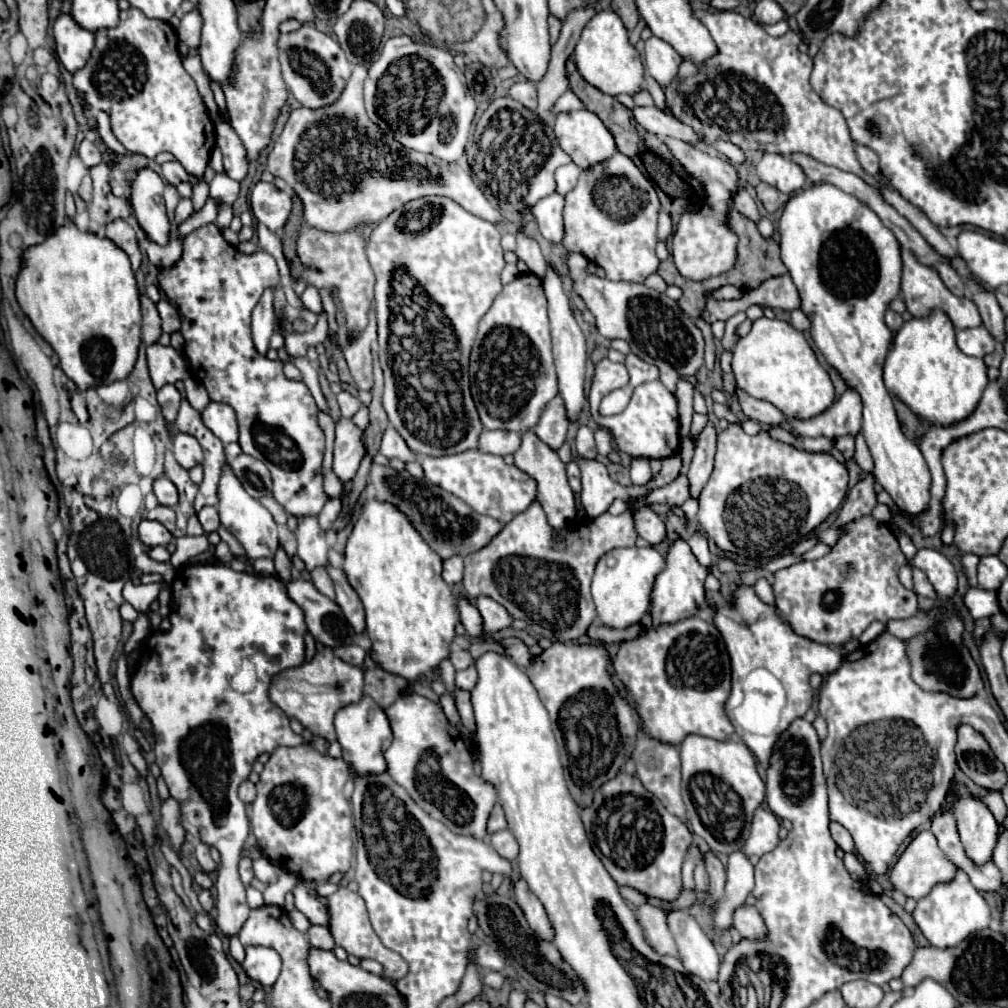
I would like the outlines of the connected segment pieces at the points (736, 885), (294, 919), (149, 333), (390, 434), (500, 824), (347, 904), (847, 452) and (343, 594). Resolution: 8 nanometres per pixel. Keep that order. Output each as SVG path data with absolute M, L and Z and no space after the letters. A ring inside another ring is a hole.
M735 852L727 862L727 884L725 896L717 906L715 924L719 930L727 930L731 926L731 914L737 906L745 904L747 896L753 892L753 864L743 852Z
M289 910L287 914L289 914L289 918L291 918L291 924L293 924L299 932L307 934L307 930L309 930L309 926L311 926L309 918L307 918L303 912L299 912L299 910Z
M141 296L141 312L143 312L141 336L143 336L143 342L149 346L149 344L155 344L161 336L161 318L157 314L155 304L147 296Z
M389 426L385 430L379 452L385 454L387 458L399 458L403 462L415 462L415 460L419 460L419 456L407 446L407 442L403 442L403 438L399 438L399 432L393 426Z
M495 804L493 812L491 812L491 818L489 818L489 824L487 824L487 834L493 834L493 832L503 830L503 828L507 828L507 820L505 820L503 808L499 804Z
M339 888L335 894L327 896L327 912L329 912L329 930L333 934L333 940L337 942L337 946L345 948L349 954L357 956L357 958L373 958L383 966L383 976L391 982L401 980L407 974L407 964L405 960L395 954L393 950L387 950L377 934L371 928L371 922L367 918L367 908L363 898L357 892L351 892L349 888Z
M847 434L847 436L843 436L843 438L837 438L835 440L835 446L843 452L843 456L847 458L847 460L851 460L853 458L853 452L855 452L855 446L853 446L853 438Z
M327 566L327 572L329 572L329 576L331 576L333 584L335 584L335 592L337 592L335 602L341 606L341 610L347 616L349 624L353 626L353 630L363 632L365 614L363 614L363 604L361 604L359 594L355 594L353 586L347 582L347 574L341 568Z

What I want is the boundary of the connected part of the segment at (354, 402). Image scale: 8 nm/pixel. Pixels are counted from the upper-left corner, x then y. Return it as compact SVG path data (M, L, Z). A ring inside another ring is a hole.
M339 392L339 394L337 394L337 402L339 402L339 408L341 408L343 418L353 418L353 414L361 408L359 398L351 396L349 392Z

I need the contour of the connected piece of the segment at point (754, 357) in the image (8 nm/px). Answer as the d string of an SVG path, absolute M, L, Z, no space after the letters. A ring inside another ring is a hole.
M763 316L753 322L753 328L747 336L739 338L733 348L733 374L737 386L743 388L749 396L767 400L785 416L801 420L825 412L835 398L831 378L819 364L805 336L789 322L779 318L769 320Z

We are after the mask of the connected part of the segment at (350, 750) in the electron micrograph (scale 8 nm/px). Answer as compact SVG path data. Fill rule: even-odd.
M367 694L359 702L353 702L351 706L343 706L339 714L335 714L335 730L337 730L337 740L343 748L343 760L353 764L357 772L361 774L379 774L387 768L383 752L389 748L393 734L391 734L391 722L387 722L387 712L379 710Z

